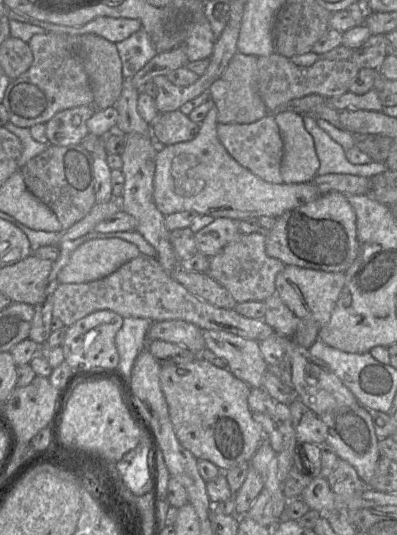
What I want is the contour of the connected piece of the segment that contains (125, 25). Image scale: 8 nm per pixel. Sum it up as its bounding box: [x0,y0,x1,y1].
[71,17,142,43]

